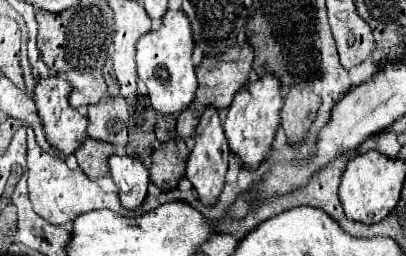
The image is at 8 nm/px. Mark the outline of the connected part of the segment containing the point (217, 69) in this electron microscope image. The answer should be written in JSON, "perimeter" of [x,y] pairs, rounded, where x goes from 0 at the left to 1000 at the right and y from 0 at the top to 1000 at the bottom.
{"perimeter":[[[603,164],[599,180],[579,172],[569,180],[554,211],[525,211],[525,219],[500,219],[495,250],[480,266],[485,281],[485,313],[490,313],[490,344],[480,367],[480,391],[466,406],[466,430],[451,430],[436,453],[436,516],[446,539],[461,539],[480,516],[480,492],[490,477],[495,438],[505,430],[505,414],[525,406],[530,422],[559,422],[574,391],[574,375],[608,328],[613,313],[613,281],[618,281],[618,250],[623,250],[623,180],[613,164]]]}

